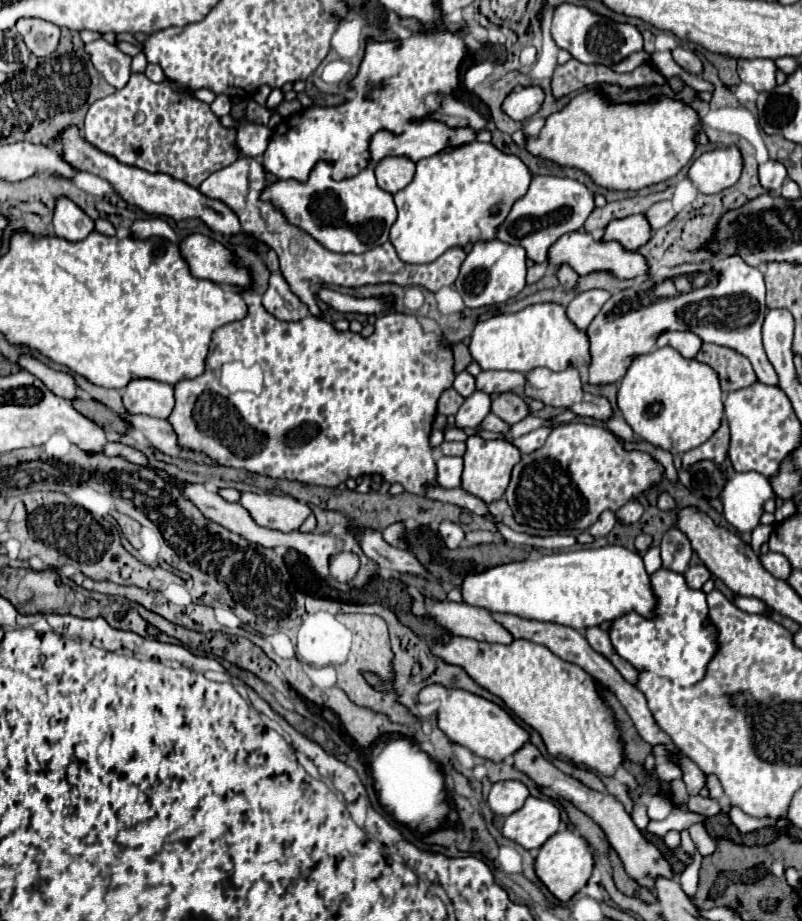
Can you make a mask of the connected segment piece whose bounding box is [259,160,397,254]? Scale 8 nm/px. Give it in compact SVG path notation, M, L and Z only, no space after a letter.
M319 160L307 182L273 180L267 188L263 188L259 198L279 208L289 224L309 232L331 252L363 254L387 242L389 228L397 218L397 208L393 204L393 196L377 186L373 166L369 164L363 172L345 180L333 180L331 172L331 164Z

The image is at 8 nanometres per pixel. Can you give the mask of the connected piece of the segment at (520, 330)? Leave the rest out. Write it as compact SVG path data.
M533 304L515 314L499 314L485 322L479 322L473 328L469 342L471 358L481 366L481 370L517 370L529 372L537 366L545 366L551 370L563 370L567 366L587 366L589 364L589 340L585 332L579 332L571 320L565 316L565 308L559 304Z

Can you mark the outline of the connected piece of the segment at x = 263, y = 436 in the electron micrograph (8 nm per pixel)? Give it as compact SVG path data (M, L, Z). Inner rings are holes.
M251 304L247 310L247 316L243 320L235 320L231 324L225 324L223 328L217 328L211 336L211 352L207 354L207 372L203 376L197 376L195 380L179 380L179 384L173 386L175 390L175 408L167 422L173 426L177 434L177 444L183 450L199 452L209 456L221 466L231 466L231 468L245 468L253 474L269 476L269 478L285 478L285 480L297 480L303 484L313 484L313 486L327 486L327 488L337 488L339 484L347 482L347 478L359 478L359 476L371 476L371 474L381 474L383 480L387 482L399 482L407 492L413 494L425 494L425 484L437 484L435 482L435 460L433 460L433 448L429 446L429 432L437 414L437 400L445 388L451 388L453 384L453 356L443 340L441 334L431 334L423 332L419 320L413 314L397 314L389 312L377 318L375 322L375 332L371 336L361 336L351 330L339 332L335 330L333 324L317 318L317 316L307 316L299 322L283 322L269 314L261 304ZM225 362L241 362L245 368L253 366L259 362L259 368L263 372L263 388L261 394L255 392L227 392L227 388L221 386L221 374L223 374L223 364Z

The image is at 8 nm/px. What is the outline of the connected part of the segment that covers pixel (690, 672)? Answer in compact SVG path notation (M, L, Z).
M657 570L655 574L651 574L651 584L653 584L653 592L659 598L657 602L657 610L655 610L655 620L647 620L635 612L625 614L617 620L613 620L609 636L613 642L613 648L617 650L617 654L621 658L625 658L627 662L631 662L637 670L653 670L657 676L661 678L669 678L671 682L679 684L679 686L693 686L695 682L699 682L705 676L707 670L707 662L711 660L711 656L717 652L717 630L711 624L705 624L707 620L707 602L705 602L705 594L701 590L691 590L685 584L685 578L677 572L671 570Z

